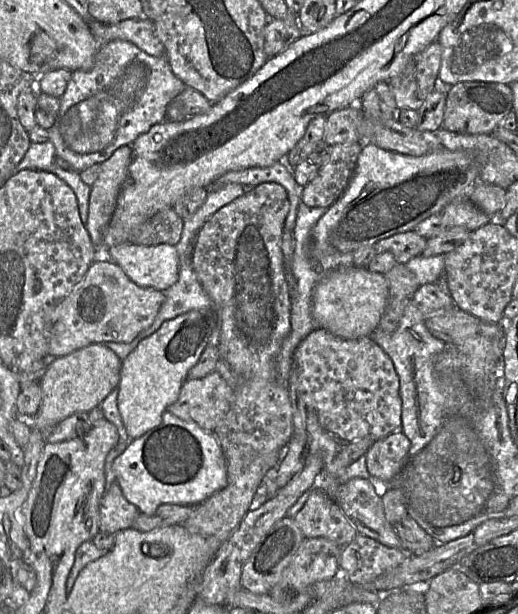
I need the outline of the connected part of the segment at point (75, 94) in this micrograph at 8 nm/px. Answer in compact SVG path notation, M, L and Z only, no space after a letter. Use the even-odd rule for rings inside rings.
M115 40L108 42L100 46L95 55L94 64L90 69L79 69L72 73L67 88L63 96L60 98L60 109L56 121L54 125L48 130L49 141L51 141L55 146L57 157L67 161L70 164L72 170L80 173L95 164L101 164L105 162L112 156L115 150L125 145L131 145L139 135L148 132L155 124L165 121L166 111L169 103L185 88L186 85L184 82L173 73L166 56L155 57L149 55L135 44L128 41Z

